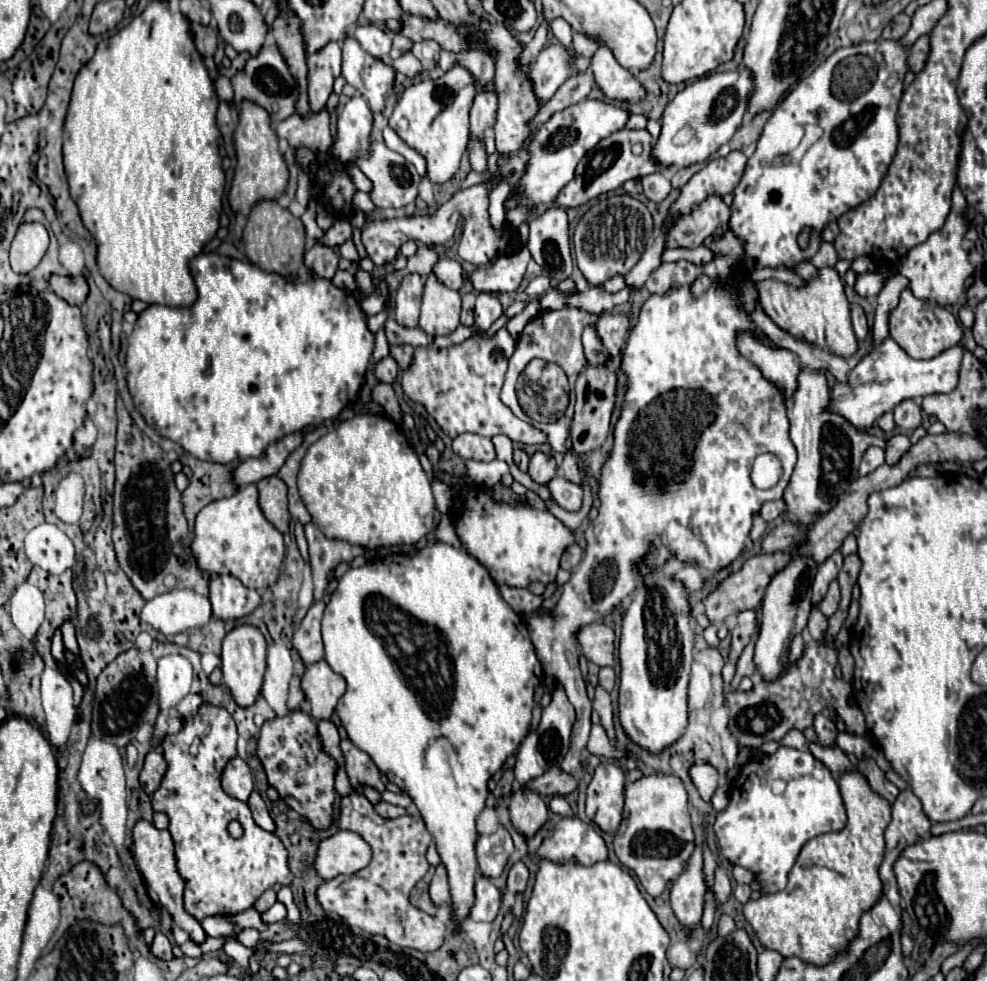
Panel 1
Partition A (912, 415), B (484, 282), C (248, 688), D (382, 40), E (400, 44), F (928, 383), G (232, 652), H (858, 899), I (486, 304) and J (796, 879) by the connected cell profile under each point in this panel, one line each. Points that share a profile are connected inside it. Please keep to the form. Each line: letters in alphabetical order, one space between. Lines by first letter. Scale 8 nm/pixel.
A
B
C G
D
E
F
H J
I

